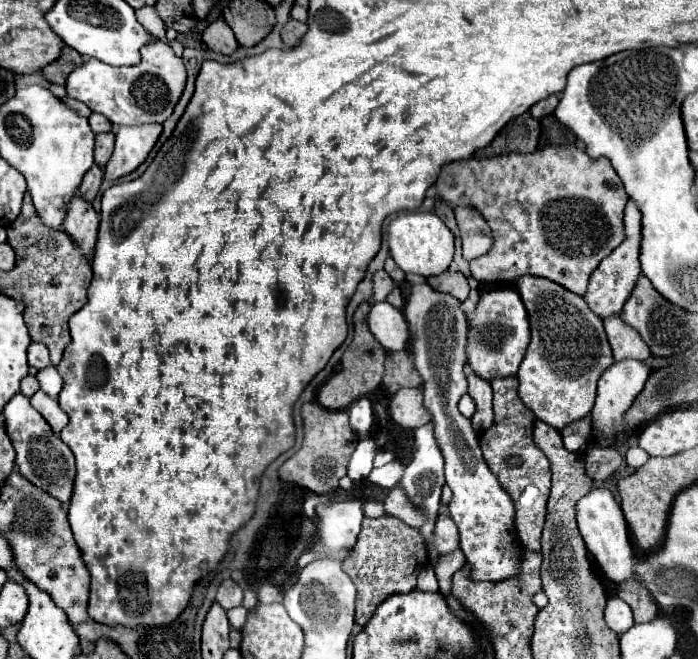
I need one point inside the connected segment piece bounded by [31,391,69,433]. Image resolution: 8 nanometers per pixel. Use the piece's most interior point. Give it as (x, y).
(49, 408)

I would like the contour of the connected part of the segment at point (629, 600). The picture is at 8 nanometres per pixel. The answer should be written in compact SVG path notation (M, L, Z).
M625 581L619 585L619 597L625 599L625 603L633 609L635 623L647 623L653 621L657 615L657 603L651 597L651 593L639 583L639 581Z

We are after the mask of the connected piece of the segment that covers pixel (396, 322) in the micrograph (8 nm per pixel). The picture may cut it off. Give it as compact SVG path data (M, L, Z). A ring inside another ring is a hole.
M373 303L369 313L369 329L375 339L387 351L401 351L409 341L409 327L401 309L395 309L391 303Z

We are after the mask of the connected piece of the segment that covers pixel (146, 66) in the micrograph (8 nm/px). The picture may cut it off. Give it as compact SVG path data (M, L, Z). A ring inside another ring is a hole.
M157 41L143 47L143 63L139 67L113 67L99 59L85 63L67 79L67 95L83 101L91 111L103 113L113 125L145 125L163 123L171 117L187 83L183 61L173 53L169 43Z

